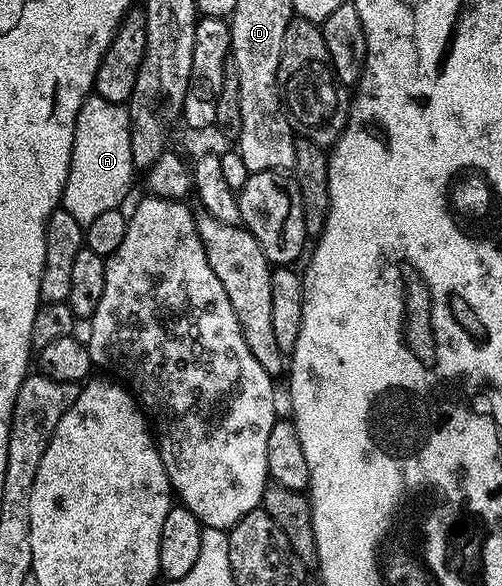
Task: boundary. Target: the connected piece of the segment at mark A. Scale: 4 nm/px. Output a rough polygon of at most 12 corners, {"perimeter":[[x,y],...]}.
{"perimeter":[[91,94],[62,210],[86,228],[132,187],[125,104]]}

